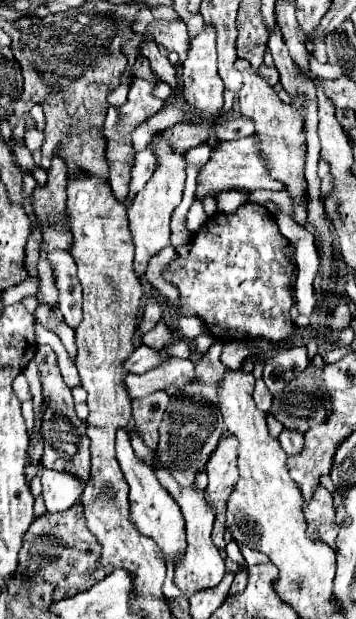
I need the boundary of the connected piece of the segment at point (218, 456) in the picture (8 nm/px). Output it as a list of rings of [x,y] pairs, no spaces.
[[[220,439],[216,451],[212,453],[208,465],[208,489],[206,501],[214,509],[214,529],[212,541],[222,551],[226,547],[224,541],[224,501],[228,499],[228,491],[236,485],[236,439]]]

